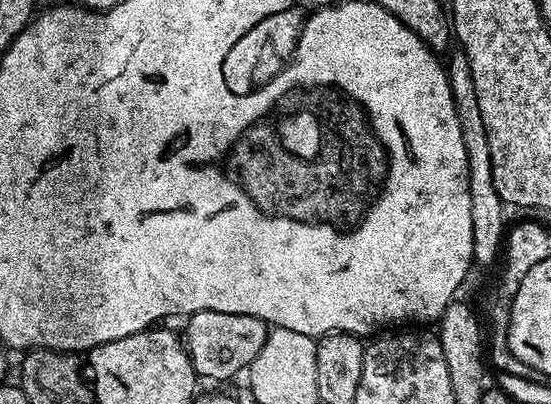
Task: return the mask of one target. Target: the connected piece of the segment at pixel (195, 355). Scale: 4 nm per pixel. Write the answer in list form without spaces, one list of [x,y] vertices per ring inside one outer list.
[[[195,312],[184,331],[184,340],[190,349],[190,360],[199,377],[210,380],[230,380],[237,372],[245,373],[260,354],[268,335],[268,325],[260,318],[244,314]]]

